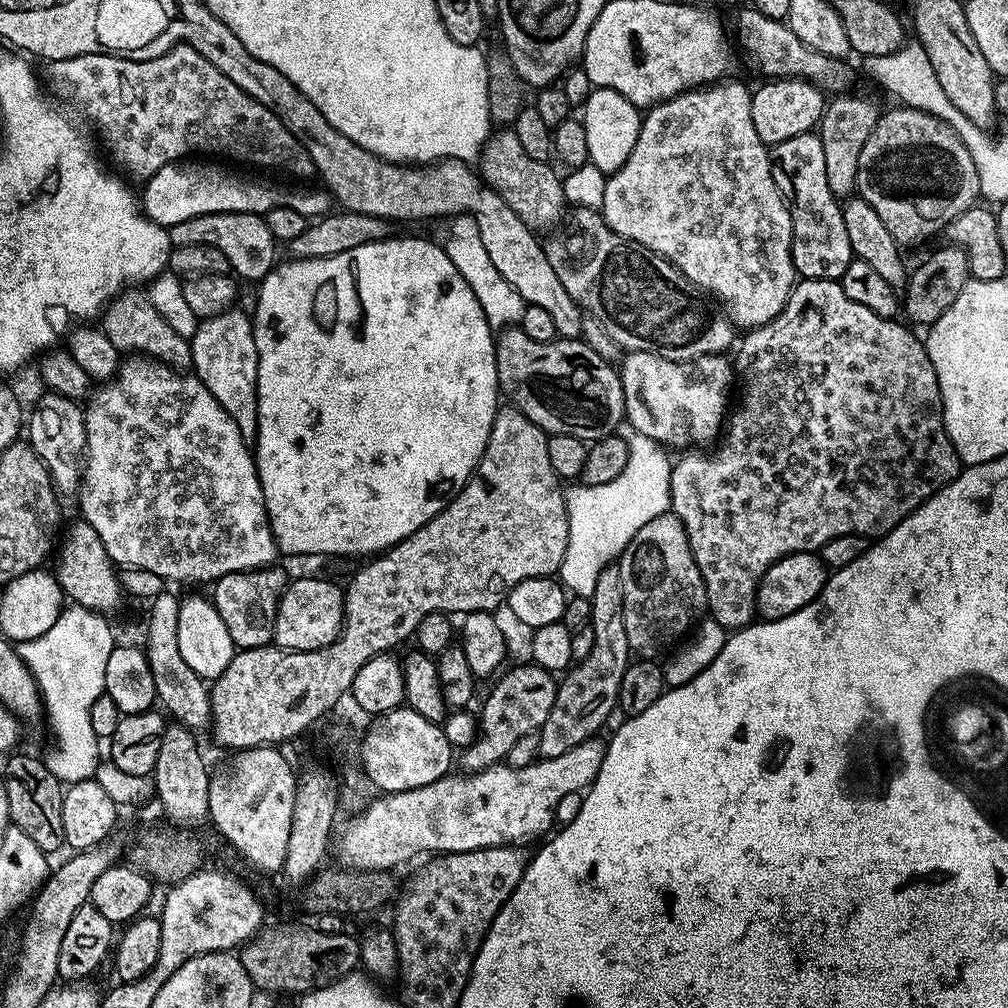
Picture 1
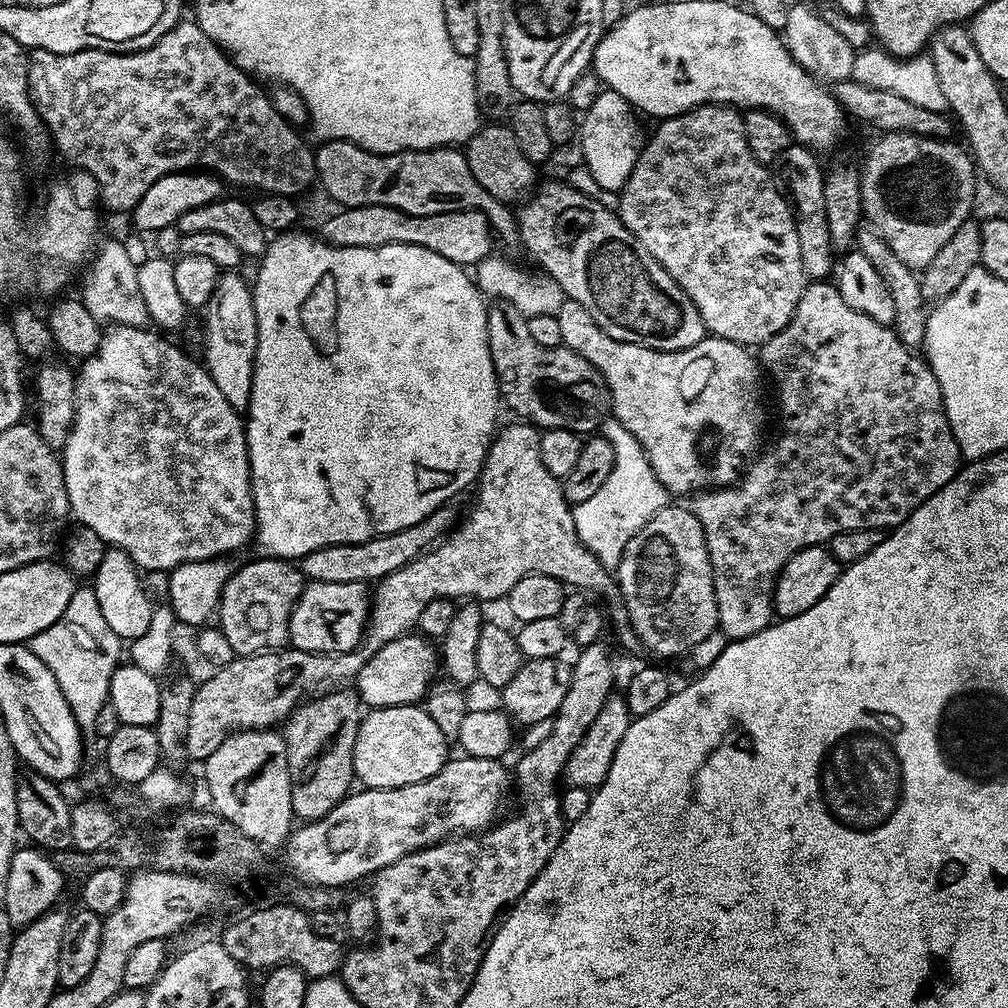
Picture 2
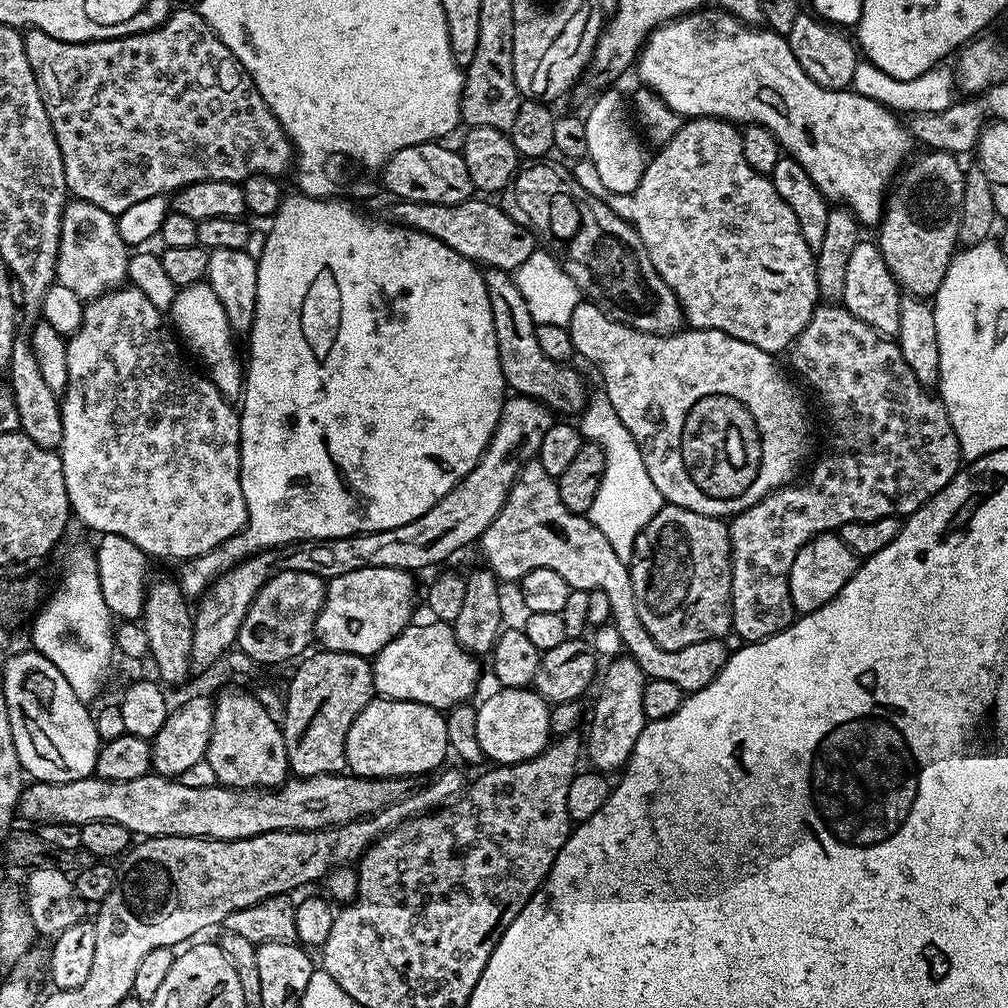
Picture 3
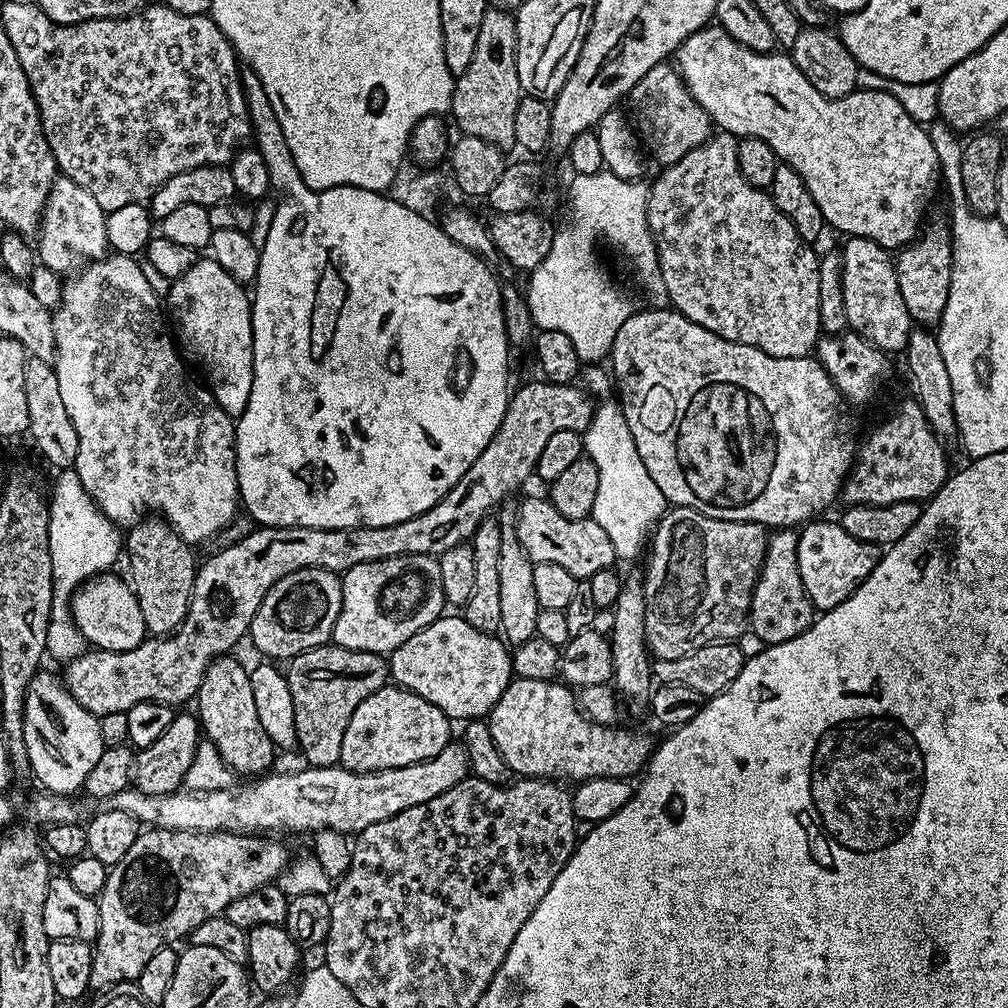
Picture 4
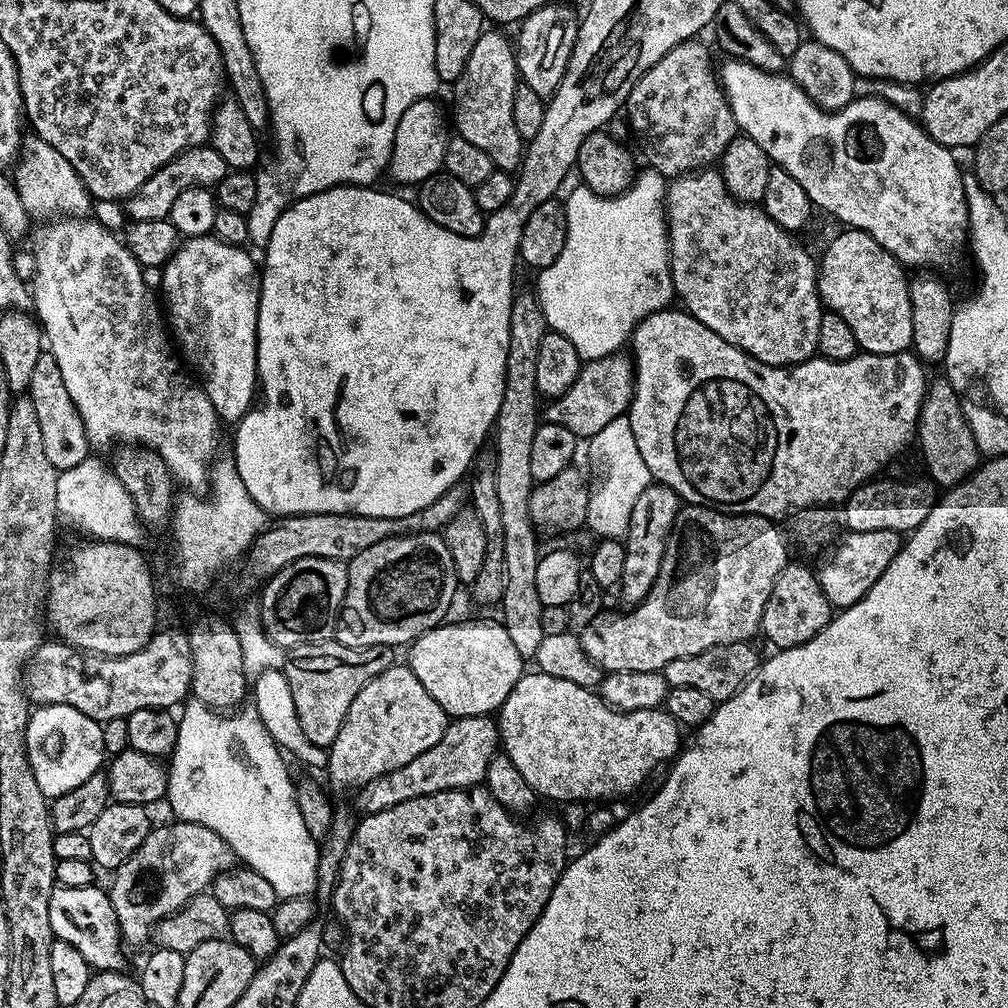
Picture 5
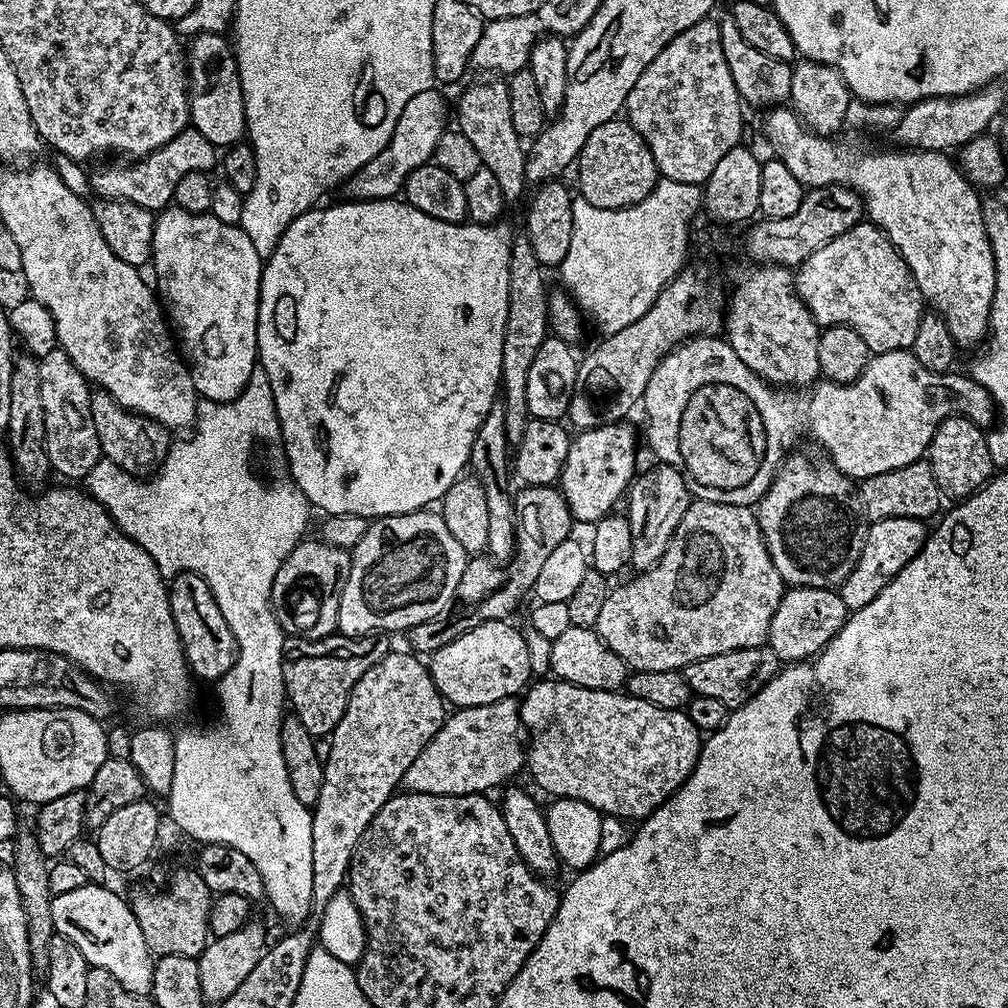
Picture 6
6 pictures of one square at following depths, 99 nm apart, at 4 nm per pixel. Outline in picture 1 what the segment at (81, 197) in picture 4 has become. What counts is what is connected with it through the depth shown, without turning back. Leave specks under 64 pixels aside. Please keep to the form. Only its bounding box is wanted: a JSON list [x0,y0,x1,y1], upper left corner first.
[102,290,191,370]

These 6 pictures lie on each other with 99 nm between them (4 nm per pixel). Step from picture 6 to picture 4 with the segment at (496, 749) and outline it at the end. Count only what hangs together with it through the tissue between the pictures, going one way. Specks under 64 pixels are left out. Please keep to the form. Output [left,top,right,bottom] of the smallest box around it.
[106,742,469,834]

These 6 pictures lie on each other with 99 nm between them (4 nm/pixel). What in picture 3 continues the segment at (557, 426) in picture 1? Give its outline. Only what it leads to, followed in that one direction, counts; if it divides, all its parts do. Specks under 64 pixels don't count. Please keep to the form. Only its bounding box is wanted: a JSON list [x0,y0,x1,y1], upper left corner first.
[483,267,590,418]

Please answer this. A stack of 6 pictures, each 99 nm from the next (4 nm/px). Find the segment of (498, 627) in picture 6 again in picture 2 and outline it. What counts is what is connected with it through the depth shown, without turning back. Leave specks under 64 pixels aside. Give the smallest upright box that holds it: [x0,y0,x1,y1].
[354,634,438,709]

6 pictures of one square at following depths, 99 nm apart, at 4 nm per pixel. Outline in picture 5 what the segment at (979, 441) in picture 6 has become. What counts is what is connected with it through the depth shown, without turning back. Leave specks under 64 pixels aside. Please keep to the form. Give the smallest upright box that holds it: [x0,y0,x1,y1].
[915,378,982,489]

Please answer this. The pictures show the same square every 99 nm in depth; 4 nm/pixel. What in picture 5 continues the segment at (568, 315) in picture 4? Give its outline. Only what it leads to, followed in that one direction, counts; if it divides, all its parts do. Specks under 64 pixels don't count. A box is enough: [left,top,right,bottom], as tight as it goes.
[534,166,674,362]

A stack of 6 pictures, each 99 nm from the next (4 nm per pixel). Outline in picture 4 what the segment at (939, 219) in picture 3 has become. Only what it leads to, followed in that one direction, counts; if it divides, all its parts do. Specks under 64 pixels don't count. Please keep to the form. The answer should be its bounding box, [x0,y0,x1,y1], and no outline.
[894,220,952,326]

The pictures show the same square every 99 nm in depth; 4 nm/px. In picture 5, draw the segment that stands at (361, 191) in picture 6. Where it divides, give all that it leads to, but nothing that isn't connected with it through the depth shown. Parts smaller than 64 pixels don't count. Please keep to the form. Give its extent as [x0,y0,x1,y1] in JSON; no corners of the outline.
[387,97,450,186]

